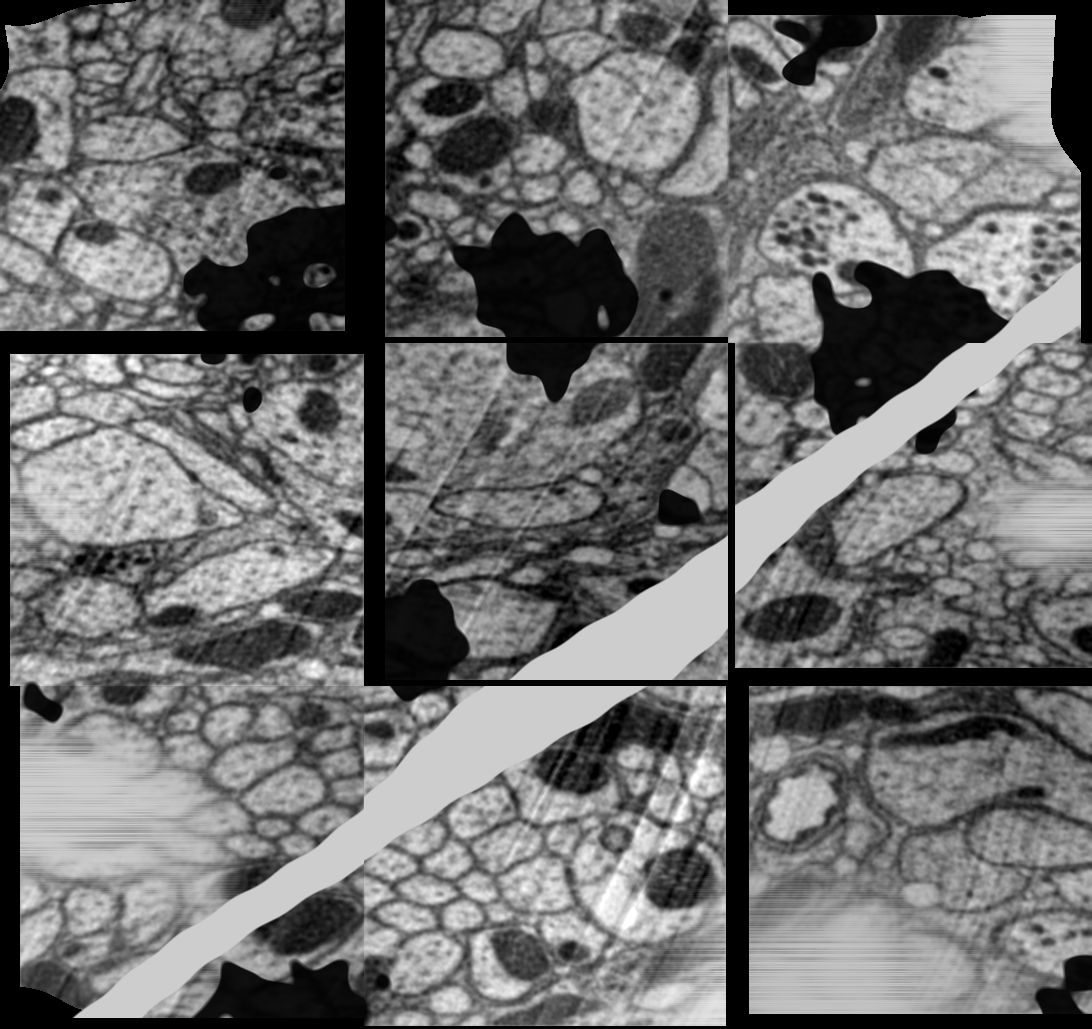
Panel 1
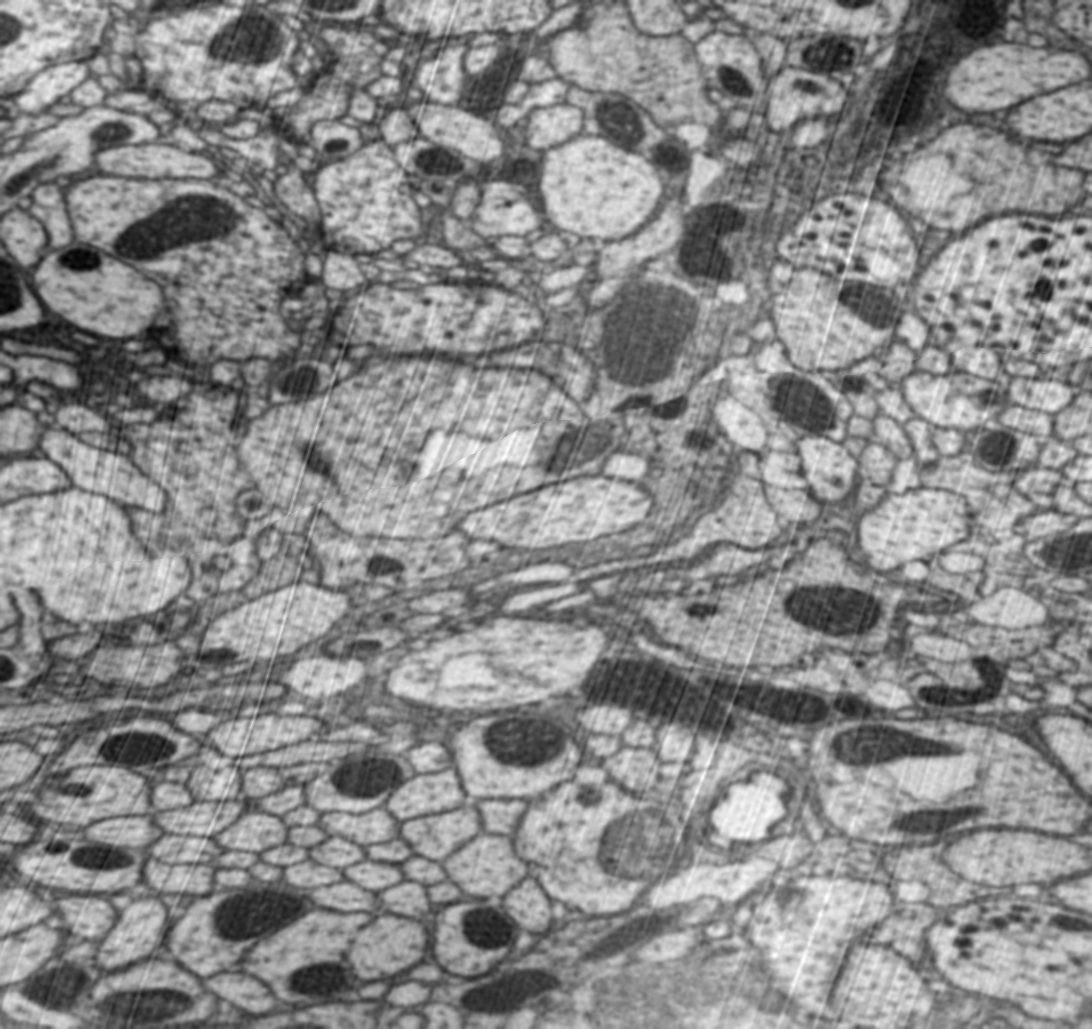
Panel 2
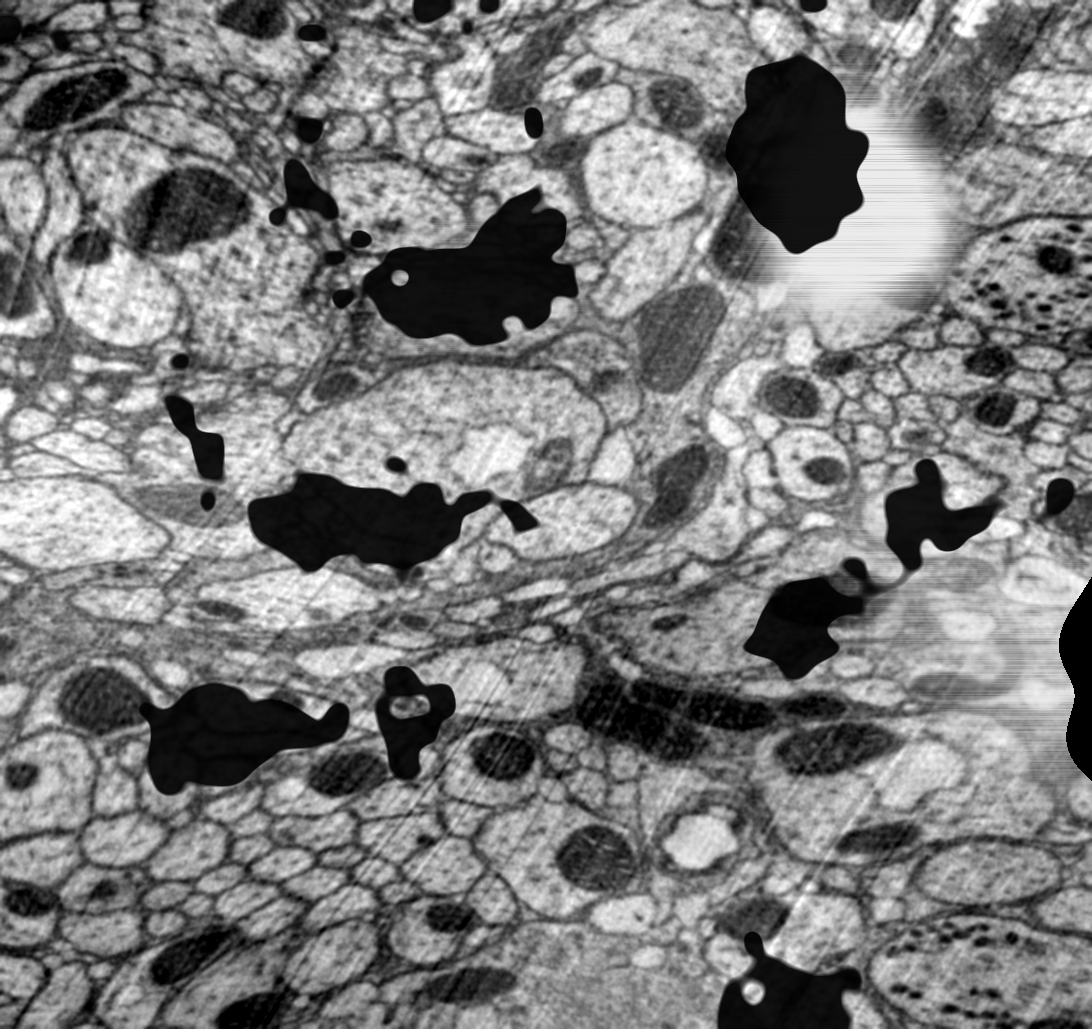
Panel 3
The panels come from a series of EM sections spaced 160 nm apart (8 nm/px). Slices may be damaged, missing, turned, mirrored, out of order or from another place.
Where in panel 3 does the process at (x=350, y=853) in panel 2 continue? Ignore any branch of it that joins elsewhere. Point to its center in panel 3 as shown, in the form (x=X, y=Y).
(x=283, y=864)

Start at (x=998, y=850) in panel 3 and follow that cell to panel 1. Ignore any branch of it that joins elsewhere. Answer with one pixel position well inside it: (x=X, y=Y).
(x=1030, y=839)

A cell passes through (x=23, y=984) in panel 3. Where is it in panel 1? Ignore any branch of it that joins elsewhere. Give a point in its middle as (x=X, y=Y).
(x=89, y=911)

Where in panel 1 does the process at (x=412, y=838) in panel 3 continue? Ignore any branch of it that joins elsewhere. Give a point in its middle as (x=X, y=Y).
(x=495, y=853)

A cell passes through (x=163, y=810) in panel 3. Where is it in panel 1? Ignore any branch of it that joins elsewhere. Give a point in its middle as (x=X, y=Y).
(x=226, y=726)

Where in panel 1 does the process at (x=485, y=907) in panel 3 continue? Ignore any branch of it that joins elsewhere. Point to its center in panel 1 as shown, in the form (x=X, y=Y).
(x=572, y=941)

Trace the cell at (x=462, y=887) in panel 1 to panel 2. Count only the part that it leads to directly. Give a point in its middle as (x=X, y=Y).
(x=425, y=872)

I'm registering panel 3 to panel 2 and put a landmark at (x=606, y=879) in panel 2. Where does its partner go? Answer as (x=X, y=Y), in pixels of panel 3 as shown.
(x=579, y=882)

